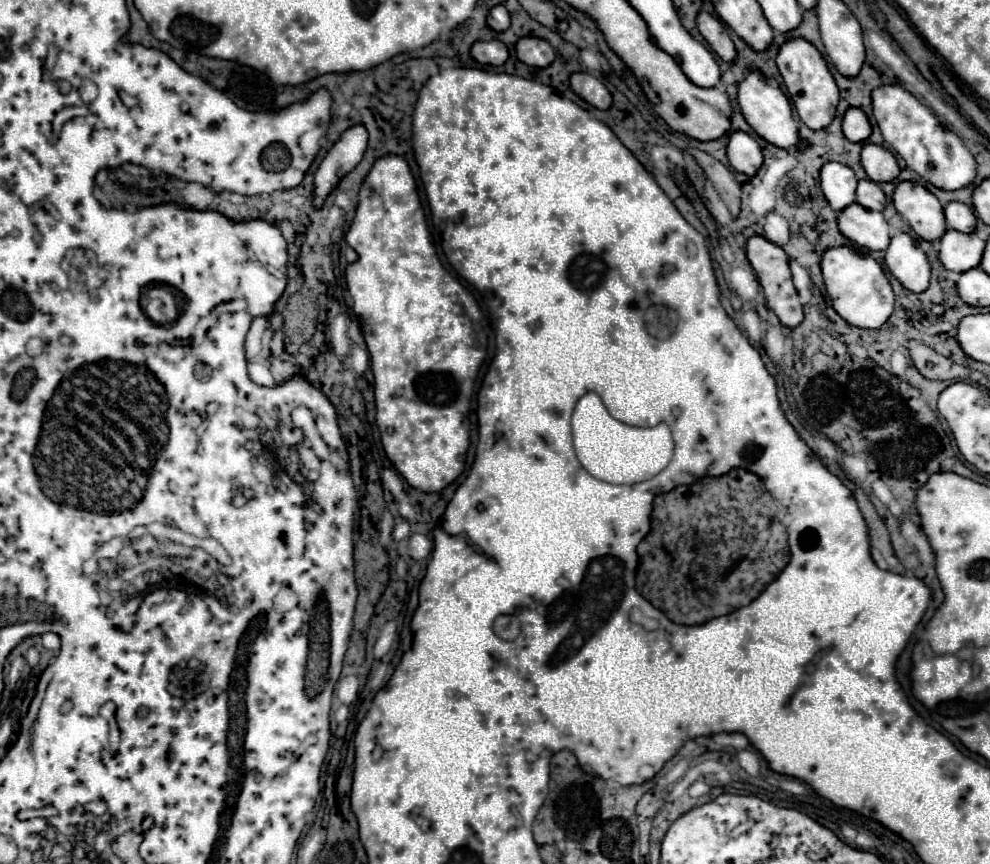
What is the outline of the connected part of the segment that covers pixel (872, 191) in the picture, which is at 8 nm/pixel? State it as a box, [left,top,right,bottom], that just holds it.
[856,179,886,211]

